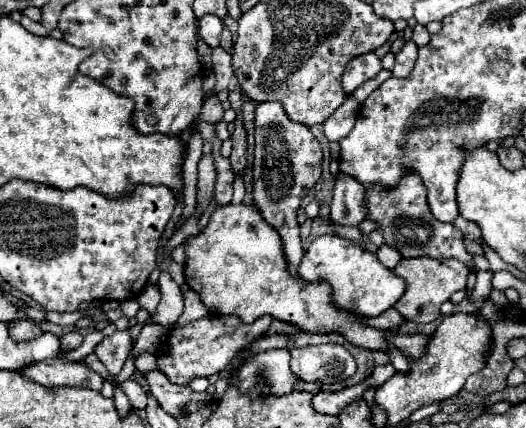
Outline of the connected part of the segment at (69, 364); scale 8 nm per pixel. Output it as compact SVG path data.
M50 358L38 364L28 366L22 376L54 388L54 386L80 386L80 388L90 388L90 390L102 390L104 378L90 370L84 360L72 362L72 360L64 360L64 358Z

